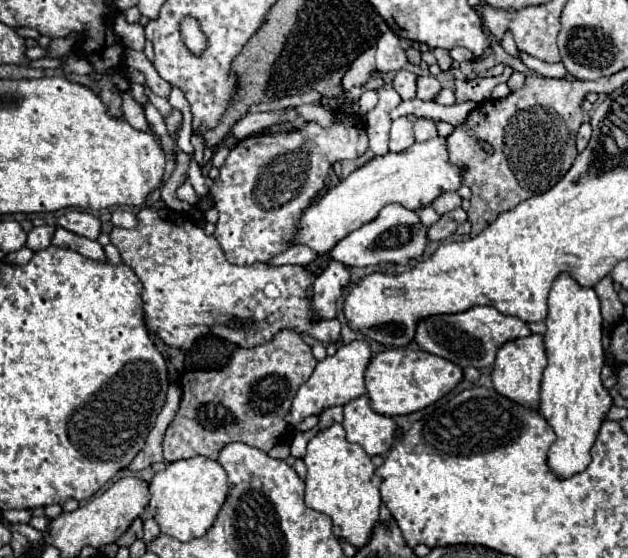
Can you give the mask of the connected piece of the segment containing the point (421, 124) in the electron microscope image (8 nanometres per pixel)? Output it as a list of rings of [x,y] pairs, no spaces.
[[[419,118],[415,122],[415,140],[417,142],[423,142],[423,140],[429,140],[429,138],[435,138],[435,136],[437,136],[437,128],[435,128],[433,120]]]

